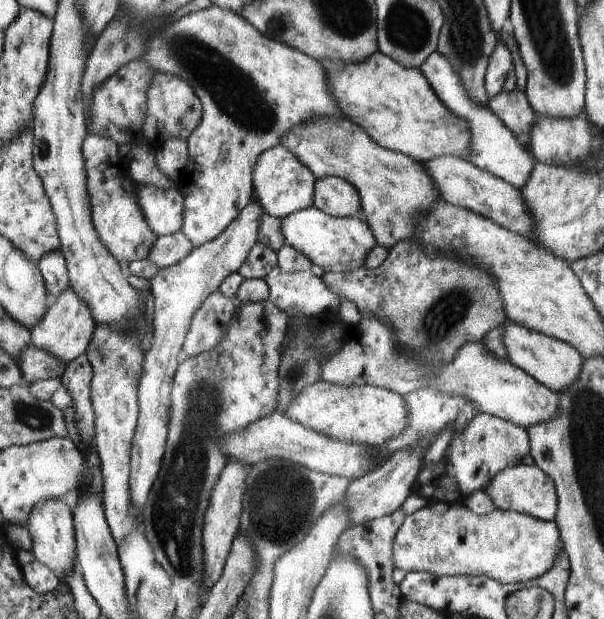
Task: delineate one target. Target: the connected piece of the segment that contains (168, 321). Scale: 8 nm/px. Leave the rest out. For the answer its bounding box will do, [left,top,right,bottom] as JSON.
[130,198,264,517]

